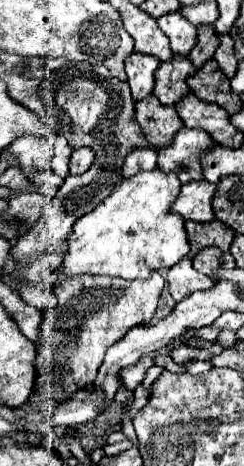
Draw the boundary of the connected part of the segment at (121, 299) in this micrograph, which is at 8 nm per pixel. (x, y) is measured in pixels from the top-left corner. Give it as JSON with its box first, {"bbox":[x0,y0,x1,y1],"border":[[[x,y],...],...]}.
{"bbox":[30,268,164,412],"border":[[[60,268],[52,272],[54,294],[58,304],[44,314],[44,338],[38,344],[36,356],[36,386],[30,396],[30,404],[54,412],[60,400],[66,400],[82,386],[94,382],[96,370],[102,364],[104,352],[126,334],[132,326],[152,320],[158,298],[164,288],[164,278],[158,272],[150,272],[146,280],[124,280],[106,276],[66,276]]]}

